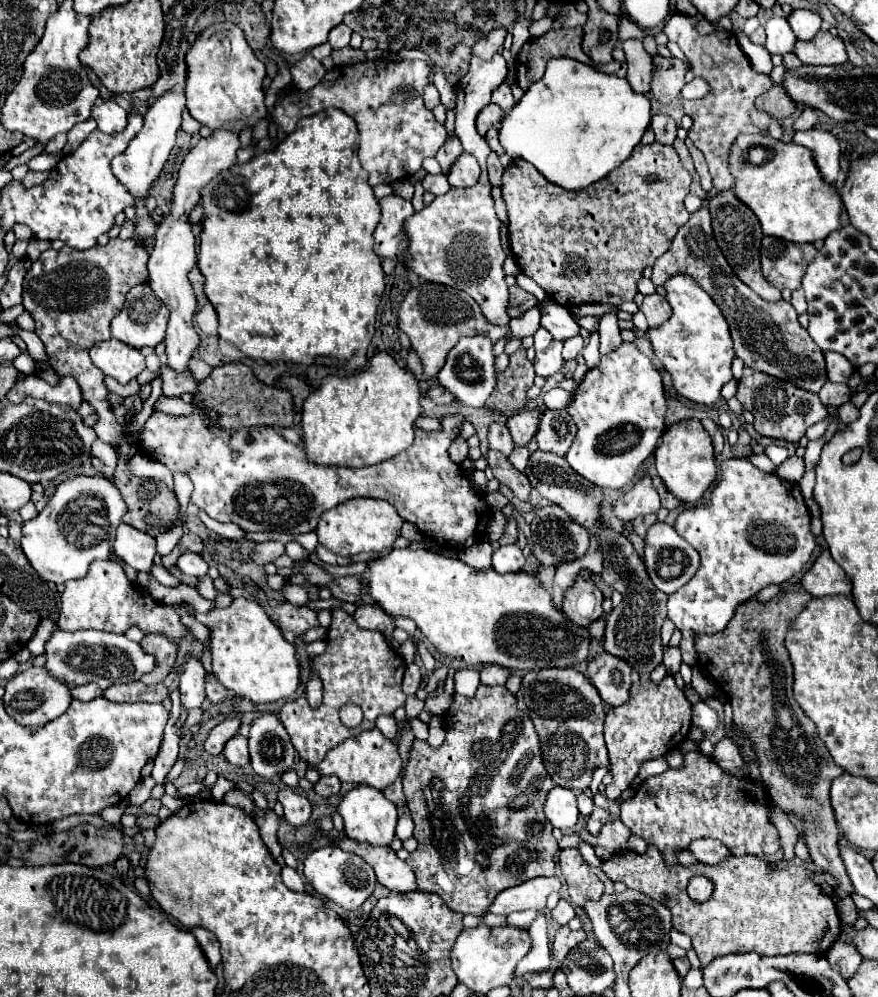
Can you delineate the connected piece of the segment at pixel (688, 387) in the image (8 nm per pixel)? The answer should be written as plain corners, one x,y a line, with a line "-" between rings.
673,275
663,287
673,307
673,315
661,327
647,331
653,351
673,377
677,395
695,403
715,403
721,397
723,385
733,379
731,363
735,359
735,349
729,325
711,295
707,295
689,275

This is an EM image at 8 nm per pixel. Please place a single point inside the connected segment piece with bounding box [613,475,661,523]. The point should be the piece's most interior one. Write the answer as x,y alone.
641,499

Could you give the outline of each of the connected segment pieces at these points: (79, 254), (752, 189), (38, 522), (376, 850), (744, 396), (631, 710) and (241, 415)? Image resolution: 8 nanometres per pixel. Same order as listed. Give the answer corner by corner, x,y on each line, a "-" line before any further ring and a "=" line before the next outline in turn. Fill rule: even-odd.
109,239
107,245
95,245
85,251
63,247
59,251
47,249
31,265
23,283
23,305
35,319
35,333
43,341
49,365
59,375
71,375
79,383
83,397
95,407
99,419
93,431
103,443
113,447
121,445
125,439
123,425
115,419
113,409
107,401
107,387
103,383
103,373
89,359
89,349
93,343
109,339
111,319
123,309
125,295
131,287
147,281
147,247
139,247
135,239
=
739,135
729,157
731,173
735,175
735,195
753,209
759,217
763,233
795,243
813,243
827,239
831,231
843,229
839,189
821,177
815,157
809,149
797,143
775,141
769,135
-
749,149
767,149
767,159
761,165
749,161
=
73,477
57,485
55,495
45,505
45,509
33,519
23,523
23,537
21,537
21,549
25,557
29,559
31,567
45,579
55,585
67,583
73,579
81,579
89,565
97,559
107,559
111,551
111,541
115,539
115,529
119,527
127,507
121,499
117,487
105,479
105,477
=
337,839
335,843
343,851
363,857
375,869
379,883
387,887
389,891
407,893
407,891
417,889
417,877
413,869
405,861
401,861
389,845
375,847
371,843
359,843
353,839
=
745,367
745,373
739,381
739,389
735,395
745,409
749,409
755,417
755,431
771,437
771,439
783,439
783,441
791,441
797,443
807,427
815,425
817,421
825,419
829,415
827,407
823,407
821,399
815,393
803,391
799,387
795,387
793,383
781,383
779,379
767,375
767,373
759,373
751,367
=
665,675
663,681
655,683
651,679
637,681
631,685
631,699
627,705
613,707
605,717
605,743
611,759
613,783
607,785
605,793
611,801
621,797
621,793
631,787
641,765
645,761
665,757
671,749
687,739
691,729
691,703
687,701
683,689
675,685
673,675
=
225,363
215,367
205,381
201,381
195,393
195,405
211,407
219,413
219,425
229,431
239,431
241,427
269,425
269,427
291,427
293,423
293,401
287,391
269,387
255,379
253,371
245,363

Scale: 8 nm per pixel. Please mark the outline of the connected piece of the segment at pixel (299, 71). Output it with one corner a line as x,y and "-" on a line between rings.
307,53
299,63
291,67
293,85
301,91
309,91
311,87
315,87
325,73
327,73
327,67
321,61
317,61
311,53

